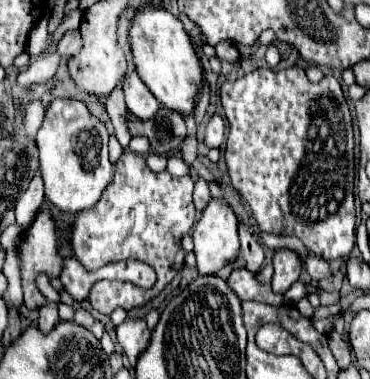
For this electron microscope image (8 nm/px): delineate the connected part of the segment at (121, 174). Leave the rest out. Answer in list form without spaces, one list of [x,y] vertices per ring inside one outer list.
[[[123,152],[115,168],[115,176],[99,198],[99,204],[95,204],[95,208],[87,208],[87,212],[77,214],[71,234],[75,258],[87,270],[97,270],[105,264],[133,258],[155,268],[157,284],[151,290],[141,290],[133,288],[133,284],[119,284],[109,280],[97,282],[91,288],[89,302],[97,312],[107,316],[115,308],[141,308],[161,294],[161,290],[175,278],[175,274],[185,264],[185,250],[181,246],[181,238],[189,234],[195,224],[191,176],[175,178],[167,170],[151,172],[145,164],[145,158],[133,152]]]

